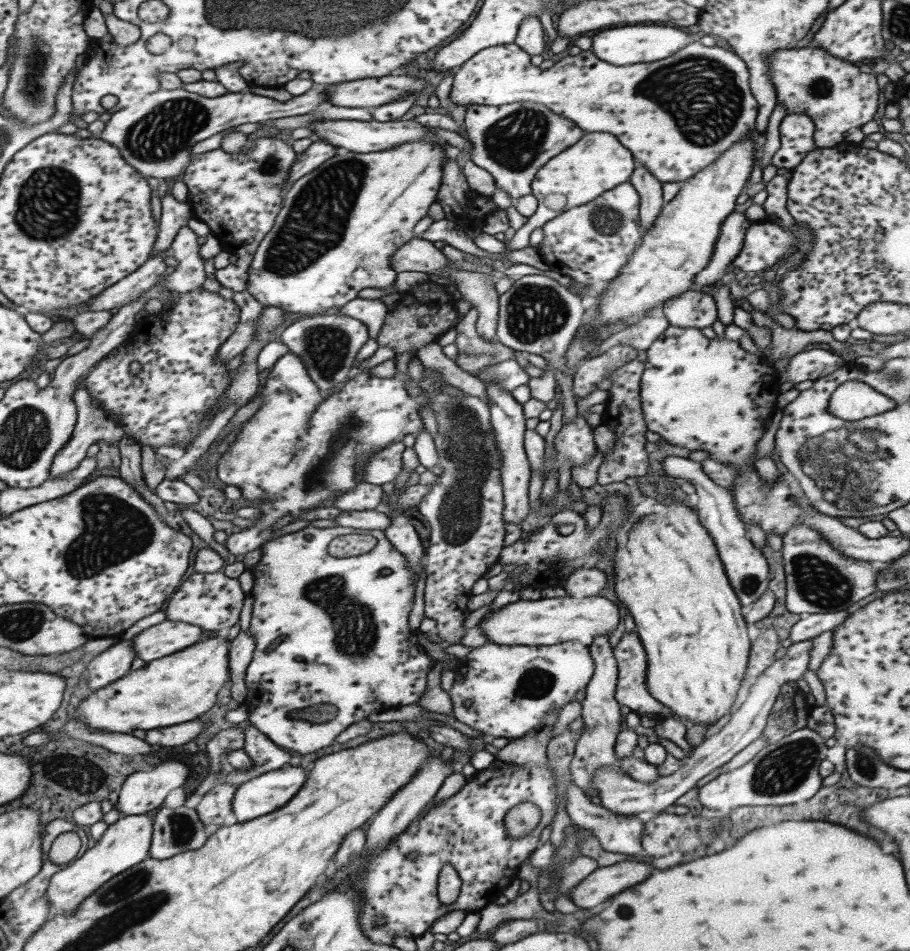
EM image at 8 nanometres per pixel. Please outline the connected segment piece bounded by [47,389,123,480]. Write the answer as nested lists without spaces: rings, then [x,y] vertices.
[[[78,389],[71,395],[72,401],[75,403],[76,424],[73,428],[71,438],[55,453],[50,466],[50,473],[47,480],[61,480],[70,470],[77,468],[77,465],[86,457],[89,448],[93,443],[101,442],[118,442],[123,434],[123,431],[115,423],[105,416],[103,410],[99,410],[95,403],[92,403],[92,398],[89,396],[89,391]]]

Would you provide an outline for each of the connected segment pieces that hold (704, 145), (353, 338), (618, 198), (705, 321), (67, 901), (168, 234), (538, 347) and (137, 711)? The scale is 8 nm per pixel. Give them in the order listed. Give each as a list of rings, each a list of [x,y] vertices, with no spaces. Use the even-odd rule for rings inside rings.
[[[691,41],[661,60],[625,66],[615,66],[599,60],[589,49],[574,56],[567,55],[544,70],[531,65],[529,57],[514,42],[483,48],[455,68],[448,99],[461,106],[501,106],[515,102],[542,104],[551,112],[576,124],[585,133],[611,132],[619,144],[633,154],[634,160],[641,162],[647,172],[661,184],[686,181],[719,158],[735,142],[739,142],[744,136],[750,136],[752,131],[756,134],[754,122],[758,104],[750,93],[747,67],[733,51],[716,45],[707,47],[699,41]]]
[[[340,313],[302,317],[279,334],[279,340],[287,351],[303,361],[307,375],[323,394],[333,392],[348,380],[355,356],[367,339],[367,329],[363,323]]]
[[[627,180],[593,200],[568,208],[548,220],[541,227],[543,239],[537,246],[548,270],[559,272],[582,285],[605,284],[615,278],[642,238],[638,217],[639,199]]]
[[[689,288],[685,292],[668,298],[660,306],[666,321],[679,328],[711,327],[716,319],[716,304],[709,293]]]
[[[151,814],[119,817],[95,842],[93,848],[89,848],[79,858],[73,859],[66,868],[51,875],[45,896],[49,904],[49,915],[53,918],[59,916],[68,919],[79,908],[82,900],[91,896],[98,886],[106,883],[112,876],[120,874],[127,868],[132,868],[148,859],[148,851],[152,836]]]
[[[170,192],[160,198],[160,212],[158,214],[158,233],[152,248],[153,254],[167,250],[175,233],[190,219],[190,206],[187,202],[175,200]]]
[[[532,274],[520,277],[513,281],[511,287],[498,297],[498,315],[495,329],[496,340],[511,351],[526,352],[540,356],[549,365],[549,370],[542,370],[543,374],[537,378],[529,379],[526,386],[531,391],[531,398],[546,403],[553,399],[556,393],[556,382],[553,371],[560,368],[561,361],[565,357],[565,351],[573,338],[574,332],[580,323],[584,322],[584,309],[581,307],[581,299],[575,293],[571,293],[557,281],[541,275]]]
[[[218,633],[173,654],[150,660],[111,684],[93,690],[79,703],[81,713],[77,718],[90,729],[123,734],[133,730],[153,731],[198,719],[213,706],[215,695],[229,678],[228,646],[224,634]]]

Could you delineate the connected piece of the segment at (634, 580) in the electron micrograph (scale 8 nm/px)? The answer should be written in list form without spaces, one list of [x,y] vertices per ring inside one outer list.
[[[663,498],[658,504],[660,505],[658,505],[657,512],[643,515],[640,519],[633,522],[629,530],[625,533],[625,540],[622,541],[620,547],[615,547],[615,550],[613,550],[613,590],[621,606],[627,608],[627,612],[633,618],[633,622],[635,623],[634,630],[637,632],[637,637],[639,637],[644,648],[647,663],[645,682],[649,694],[657,702],[667,707],[674,714],[675,718],[681,720],[683,724],[687,724],[688,726],[703,724],[705,728],[708,728],[710,725],[715,724],[724,714],[727,714],[731,710],[731,706],[733,706],[735,694],[739,690],[739,685],[743,681],[744,672],[746,671],[748,654],[751,650],[751,638],[748,636],[747,624],[740,614],[741,606],[739,600],[737,600],[725,576],[723,565],[718,557],[718,550],[714,545],[711,535],[708,535],[703,526],[699,524],[695,510],[683,502],[669,500],[669,498],[666,500]]]

